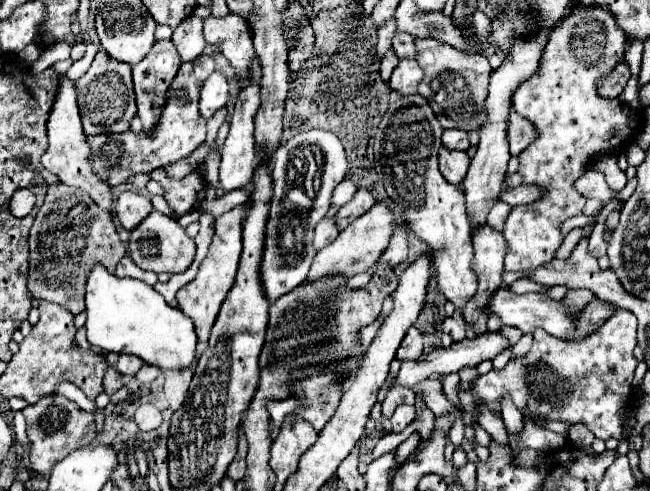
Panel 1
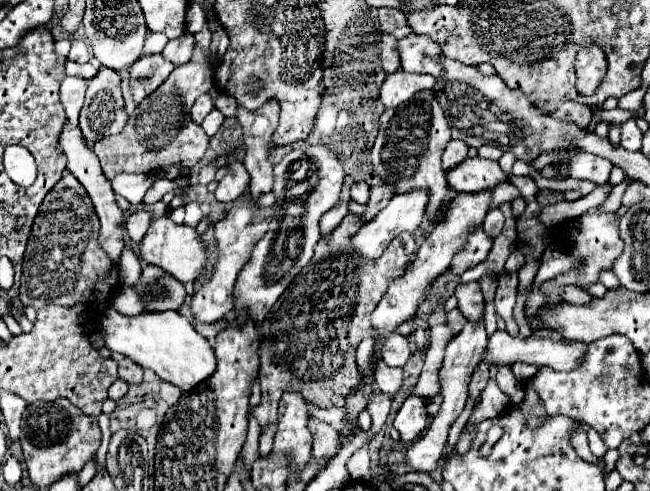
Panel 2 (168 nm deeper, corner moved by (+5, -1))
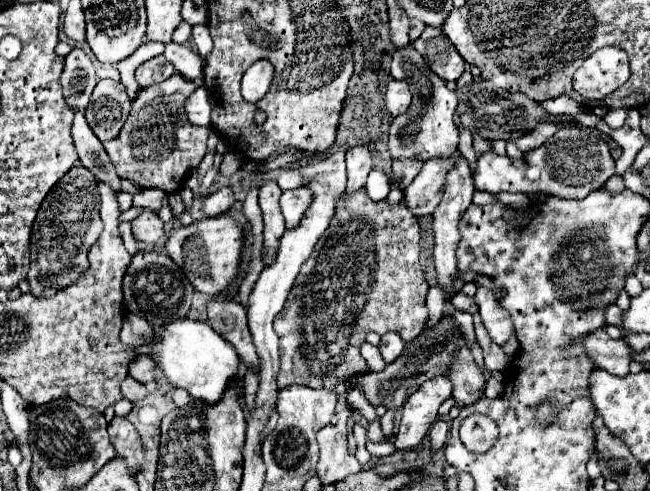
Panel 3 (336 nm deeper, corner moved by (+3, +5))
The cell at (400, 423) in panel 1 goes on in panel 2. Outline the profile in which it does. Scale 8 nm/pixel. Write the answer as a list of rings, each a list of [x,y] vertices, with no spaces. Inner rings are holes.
[[[409,395],[399,409],[393,427],[399,431],[403,443],[413,443],[429,425],[429,413],[425,409],[427,401],[419,395]]]

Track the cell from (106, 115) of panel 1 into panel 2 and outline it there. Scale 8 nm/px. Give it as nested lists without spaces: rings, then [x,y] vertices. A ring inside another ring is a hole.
[[[103,67],[99,75],[89,81],[85,105],[79,117],[79,127],[87,141],[95,143],[103,137],[117,135],[125,127],[127,113],[123,109],[119,85],[119,73],[107,67]]]

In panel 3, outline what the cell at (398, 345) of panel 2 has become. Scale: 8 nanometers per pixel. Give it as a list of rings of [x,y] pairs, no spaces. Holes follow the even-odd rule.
[[[389,331],[389,333],[385,333],[385,335],[381,337],[379,351],[381,351],[385,363],[393,363],[393,361],[401,355],[403,349],[405,349],[405,341],[403,341],[401,335],[397,335],[395,331]]]

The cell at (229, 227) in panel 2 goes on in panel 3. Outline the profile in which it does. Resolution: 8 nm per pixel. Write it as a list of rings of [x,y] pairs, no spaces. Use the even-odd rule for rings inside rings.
[[[291,189],[291,191],[283,191],[281,195],[281,213],[287,221],[287,227],[293,227],[299,223],[301,213],[307,209],[307,205],[311,203],[311,191],[309,189]]]

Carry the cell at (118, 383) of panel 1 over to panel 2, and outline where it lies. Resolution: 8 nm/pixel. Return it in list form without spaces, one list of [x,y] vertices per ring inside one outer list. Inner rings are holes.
[[[117,379],[117,381],[111,385],[111,389],[109,389],[109,397],[111,397],[113,401],[117,401],[117,399],[125,397],[127,391],[129,391],[129,385],[127,385],[123,379]]]

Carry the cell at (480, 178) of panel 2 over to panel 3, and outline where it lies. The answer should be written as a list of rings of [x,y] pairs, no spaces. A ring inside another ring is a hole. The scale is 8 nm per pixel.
[[[561,127],[553,137],[549,137],[541,147],[525,153],[521,159],[499,157],[489,151],[477,157],[473,169],[473,183],[477,191],[489,193],[527,193],[527,195],[555,195],[561,199],[581,199],[591,191],[599,189],[613,173],[615,159],[609,153],[609,147],[601,141],[591,141],[593,137],[579,129]]]

